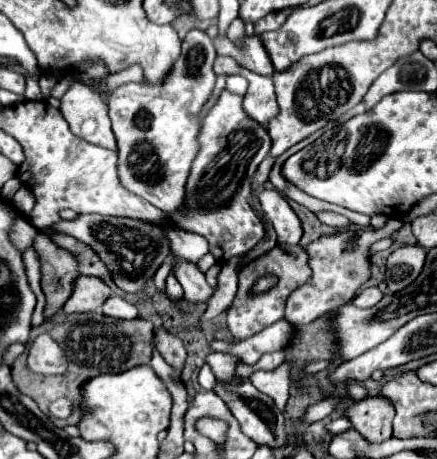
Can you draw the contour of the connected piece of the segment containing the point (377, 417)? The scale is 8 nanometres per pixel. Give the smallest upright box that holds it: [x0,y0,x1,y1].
[344,395,394,443]

